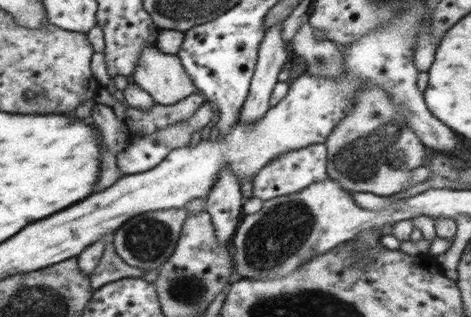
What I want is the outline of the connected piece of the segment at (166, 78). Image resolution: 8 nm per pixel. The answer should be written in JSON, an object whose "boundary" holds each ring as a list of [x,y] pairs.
{"boundary":[[[153,45],[141,49],[133,78],[161,105],[175,105],[197,91],[179,56],[163,53]]]}

